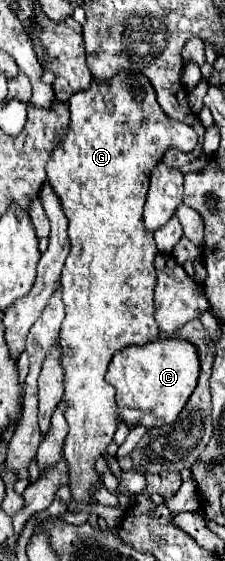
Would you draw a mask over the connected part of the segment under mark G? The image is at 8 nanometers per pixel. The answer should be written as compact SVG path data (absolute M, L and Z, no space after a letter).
M120 70L110 84L92 80L88 90L76 92L70 100L70 128L62 146L58 146L46 166L48 182L62 200L64 214L70 222L70 254L62 270L62 302L66 308L64 322L60 326L58 346L62 348L62 368L64 368L64 400L66 400L66 422L70 432L64 442L64 456L70 464L70 488L76 502L90 502L90 496L100 482L94 470L94 460L112 442L118 408L114 400L114 388L104 380L112 356L132 344L146 344L160 336L154 324L154 286L156 270L154 256L158 254L152 232L146 230L142 220L142 208L146 202L148 180L152 168L162 160L164 152L172 146L178 150L194 150L198 136L188 124L170 120L160 104L156 102L156 92L144 74Z

